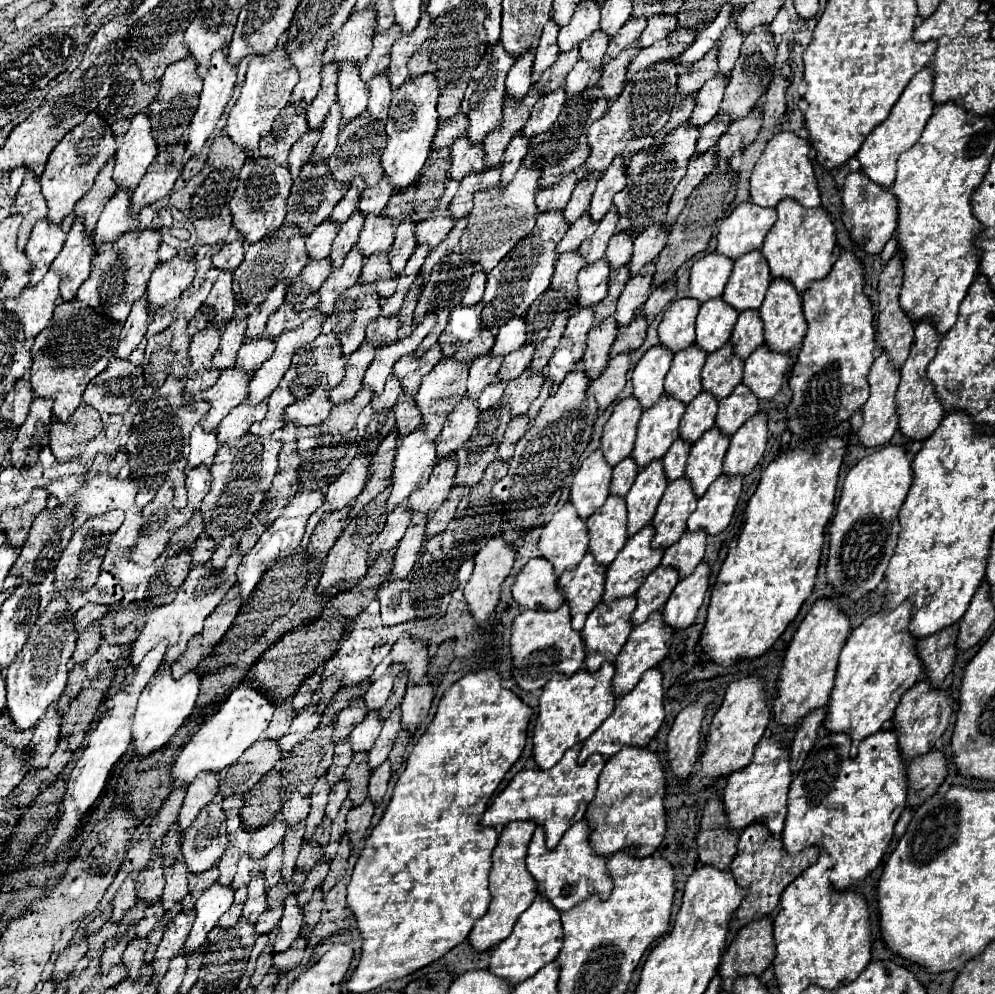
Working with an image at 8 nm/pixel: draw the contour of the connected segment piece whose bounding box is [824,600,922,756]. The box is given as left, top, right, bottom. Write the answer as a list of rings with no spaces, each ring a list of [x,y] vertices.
[[[904,600],[890,612],[880,610],[868,616],[852,630],[840,652],[836,682],[830,694],[832,702],[824,726],[828,732],[848,732],[852,736],[852,756],[866,736],[878,732],[894,716],[902,694],[922,678],[920,656],[916,656],[916,638],[908,632],[910,610],[910,600]]]

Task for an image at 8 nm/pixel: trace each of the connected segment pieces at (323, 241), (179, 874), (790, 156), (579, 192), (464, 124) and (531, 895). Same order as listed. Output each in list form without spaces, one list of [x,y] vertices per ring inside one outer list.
[[[324,220],[310,236],[306,236],[306,252],[310,260],[322,260],[330,256],[332,240],[336,238],[338,228],[332,224],[332,220]]]
[[[176,862],[166,872],[166,886],[164,886],[164,896],[162,896],[164,910],[170,910],[176,902],[180,902],[188,894],[188,876],[190,874],[184,862]]]
[[[778,132],[772,136],[752,170],[750,178],[750,198],[758,206],[776,206],[782,198],[794,198],[806,208],[820,206],[820,190],[818,180],[810,162],[810,142],[796,136],[794,132]]]
[[[594,172],[594,174],[586,176],[584,180],[580,180],[580,182],[576,184],[576,188],[574,188],[574,192],[572,192],[572,196],[570,196],[570,202],[566,204],[566,208],[564,208],[564,212],[562,212],[564,218],[566,218],[566,224],[576,222],[576,220],[588,210],[588,204],[590,204],[590,198],[592,198],[592,192],[594,192],[594,188],[596,188],[598,178],[600,178],[600,174]]]
[[[460,112],[450,120],[442,120],[438,124],[438,132],[436,132],[434,140],[432,140],[432,150],[452,146],[456,138],[466,134],[466,130],[468,130],[468,118],[464,114],[460,114]]]
[[[516,820],[512,824],[506,824],[504,830],[500,832],[498,844],[494,848],[494,860],[492,860],[492,870],[490,870],[490,894],[492,902],[488,912],[476,920],[468,940],[474,950],[482,952],[488,948],[494,948],[498,942],[510,936],[518,916],[532,904],[536,898],[536,884],[532,884],[532,876],[528,876],[528,868],[524,868],[524,852],[528,848],[528,842],[534,834],[536,824],[524,824],[522,820]]]

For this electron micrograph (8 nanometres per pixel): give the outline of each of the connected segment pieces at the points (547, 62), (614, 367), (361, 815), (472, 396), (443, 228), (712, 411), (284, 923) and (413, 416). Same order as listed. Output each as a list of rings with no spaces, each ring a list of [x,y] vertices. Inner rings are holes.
[[[548,20],[548,24],[544,26],[540,44],[536,48],[536,58],[534,58],[534,66],[532,66],[534,76],[544,74],[554,64],[554,60],[558,58],[560,50],[558,50],[556,38],[558,38],[558,26],[552,20]]]
[[[620,354],[608,362],[608,368],[588,386],[588,394],[592,394],[598,402],[598,410],[606,410],[616,396],[622,392],[626,384],[626,372],[630,368],[630,356]]]
[[[366,800],[364,804],[350,810],[350,814],[348,814],[348,836],[350,836],[350,844],[354,848],[360,846],[360,842],[366,838],[366,830],[370,826],[372,814],[374,814],[374,806],[370,804],[370,800]]]
[[[490,354],[480,356],[478,360],[474,360],[470,364],[470,374],[468,374],[468,392],[466,398],[468,400],[478,400],[480,392],[492,384],[496,380],[496,372],[502,364],[502,358],[494,358]]]
[[[406,210],[408,216],[414,218],[424,218],[422,222],[416,222],[416,246],[420,244],[428,244],[430,250],[434,250],[444,236],[448,236],[448,232],[452,230],[454,222],[450,220],[450,212],[446,210],[422,210],[420,214],[414,212],[410,214],[410,210]]]
[[[700,392],[688,406],[680,422],[680,436],[688,442],[696,442],[706,430],[714,426],[718,400],[710,392]]]
[[[290,896],[284,902],[284,914],[282,914],[282,920],[280,920],[278,934],[276,934],[276,946],[290,948],[292,942],[298,938],[300,924],[302,924],[302,912],[298,908],[296,896]]]
[[[400,394],[396,406],[394,406],[394,416],[396,416],[396,432],[398,432],[398,442],[404,440],[410,432],[420,428],[420,410],[414,406],[414,398],[406,398]]]

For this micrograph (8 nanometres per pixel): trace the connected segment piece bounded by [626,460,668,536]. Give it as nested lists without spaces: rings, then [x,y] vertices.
[[[652,460],[648,468],[642,468],[626,494],[628,504],[628,534],[632,536],[644,524],[648,524],[656,512],[656,506],[668,486],[668,478],[664,476],[662,460]]]

